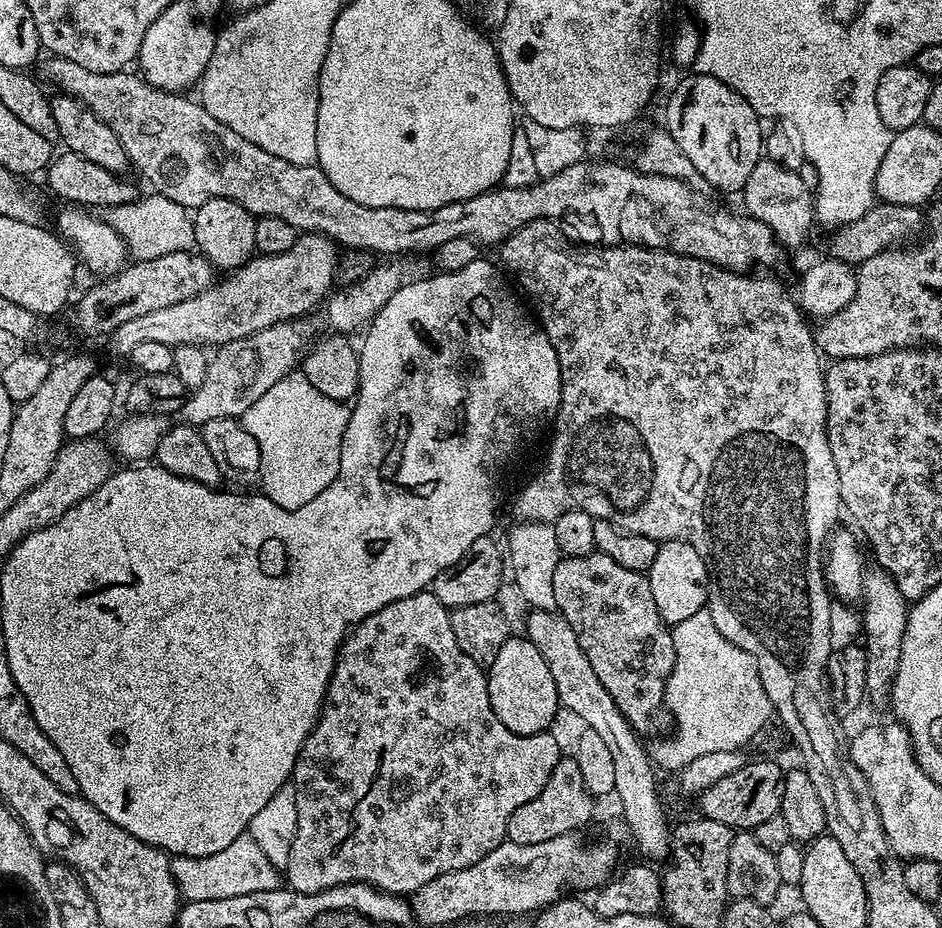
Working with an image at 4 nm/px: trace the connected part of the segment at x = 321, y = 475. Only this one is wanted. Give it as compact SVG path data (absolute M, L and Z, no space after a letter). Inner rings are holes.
M303 371L291 372L282 382L274 382L242 417L245 430L257 439L261 451L258 480L264 487L263 495L286 510L298 510L298 506L314 502L334 482L340 469L349 411L347 403L314 390Z

